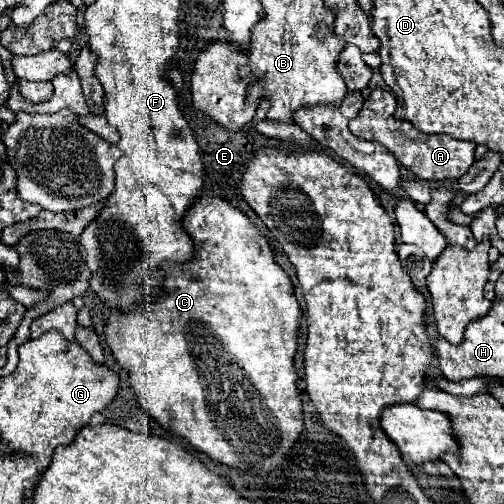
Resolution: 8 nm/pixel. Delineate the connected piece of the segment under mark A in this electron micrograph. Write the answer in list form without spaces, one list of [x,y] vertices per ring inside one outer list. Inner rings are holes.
[[[381,89],[372,91],[358,116],[350,120],[350,132],[364,140],[384,144],[384,148],[396,156],[398,164],[414,172],[420,180],[458,180],[468,172],[468,168],[474,164],[474,144],[466,144],[464,140],[456,140],[452,136],[426,136],[418,132],[410,122],[395,118],[396,107],[397,101],[393,94]]]

